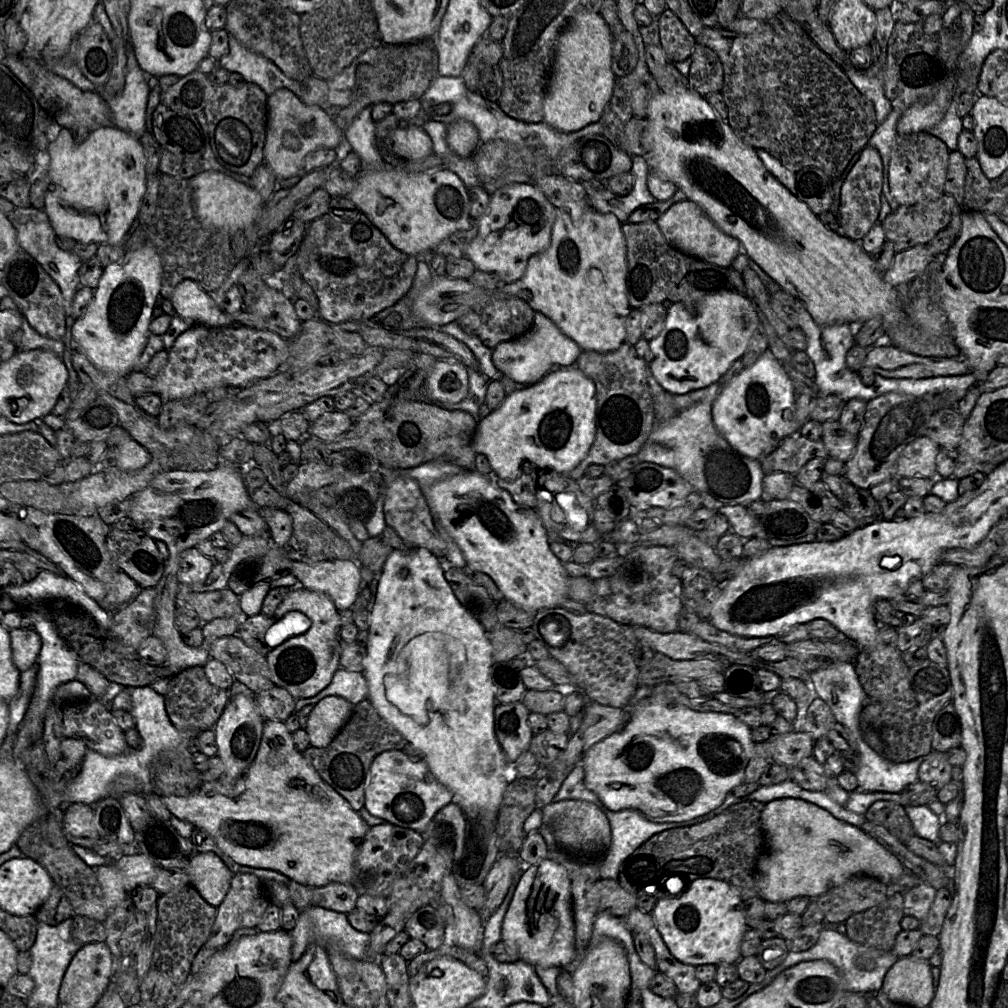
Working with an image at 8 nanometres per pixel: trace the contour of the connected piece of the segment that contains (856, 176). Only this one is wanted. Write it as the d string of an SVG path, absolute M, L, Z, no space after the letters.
M866 146L841 187L840 206L837 220L843 234L855 241L861 241L870 229L879 222L883 188L883 163L878 150Z

